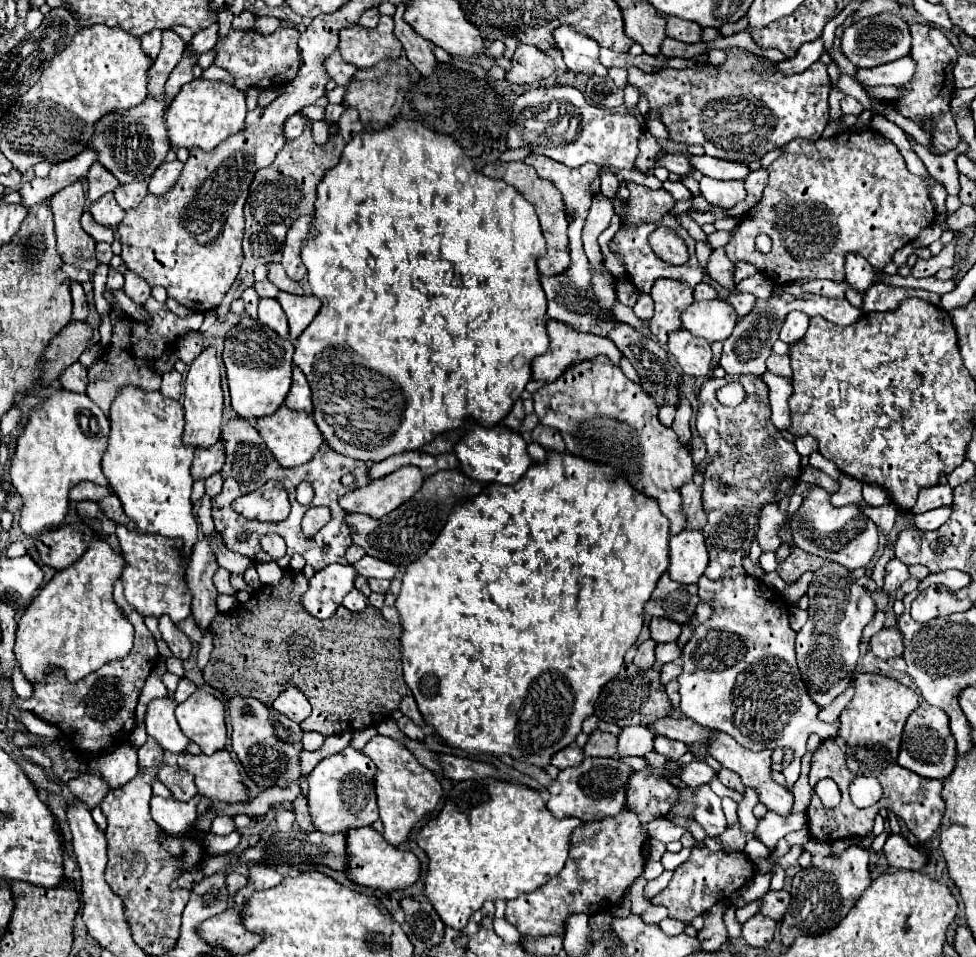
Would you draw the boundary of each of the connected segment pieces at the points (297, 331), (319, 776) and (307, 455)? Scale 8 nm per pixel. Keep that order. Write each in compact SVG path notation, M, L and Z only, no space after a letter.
M278 293L276 301L282 305L286 317L288 317L288 325L290 325L290 339L298 339L302 335L302 331L312 323L312 319L316 317L316 313L320 311L320 299L310 295L292 295L292 293Z
M346 747L340 753L322 759L310 773L308 785L308 805L312 821L316 823L318 831L336 835L348 829L366 827L378 821L378 803L376 803L376 789L374 789L374 763L358 749Z
M284 405L274 415L258 419L256 429L260 431L264 443L268 445L268 449L272 451L272 455L276 457L276 461L282 467L298 467L298 465L308 463L316 455L320 445L324 443L324 437L320 433L318 425L314 423L312 415L304 415L302 411L290 411Z

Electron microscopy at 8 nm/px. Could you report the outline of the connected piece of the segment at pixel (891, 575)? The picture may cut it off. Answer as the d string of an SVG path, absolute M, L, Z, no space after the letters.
M890 559L888 565L886 565L886 577L884 577L884 591L886 593L892 593L896 591L906 579L910 577L908 573L908 567L900 561L900 559Z

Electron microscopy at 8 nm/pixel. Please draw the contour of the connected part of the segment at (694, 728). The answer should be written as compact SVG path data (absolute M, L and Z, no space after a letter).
M660 717L654 723L650 723L650 729L656 735L666 735L668 739L678 739L688 745L700 739L708 739L710 735L710 729L694 723L688 717Z

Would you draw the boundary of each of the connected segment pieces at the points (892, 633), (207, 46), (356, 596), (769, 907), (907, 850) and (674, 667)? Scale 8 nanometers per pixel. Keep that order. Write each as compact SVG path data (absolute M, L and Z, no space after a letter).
M882 629L870 639L870 651L878 659L890 659L902 655L902 633L898 629Z
M210 25L210 27L198 31L198 33L192 37L192 41L186 45L186 51L184 51L184 53L198 57L198 55L210 51L210 49L214 47L216 39L218 39L218 25Z
M354 589L354 591L350 591L346 595L346 599L344 599L342 605L346 605L350 611L362 611L366 607L366 597L358 589Z
M768 891L760 899L760 913L772 917L774 921L780 921L786 913L786 907L790 903L790 893L788 891Z
M890 835L884 845L886 863L894 869L914 869L920 871L926 865L926 857L920 855L902 835Z
M676 659L676 661L670 661L662 667L660 671L660 681L662 685L668 685L672 679L676 679L678 675L682 673L682 659Z

